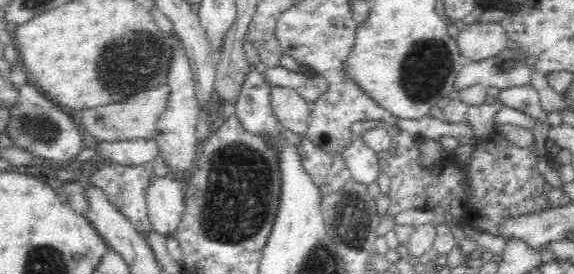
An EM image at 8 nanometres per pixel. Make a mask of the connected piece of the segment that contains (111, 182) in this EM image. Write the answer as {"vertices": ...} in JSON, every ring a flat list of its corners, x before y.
{"vertices":[[152,161,142,165,120,165,108,162,104,168,100,168,89,177,94,184,104,189,110,202,134,222,142,235,150,226,145,186,146,178,150,176,152,169]]}

